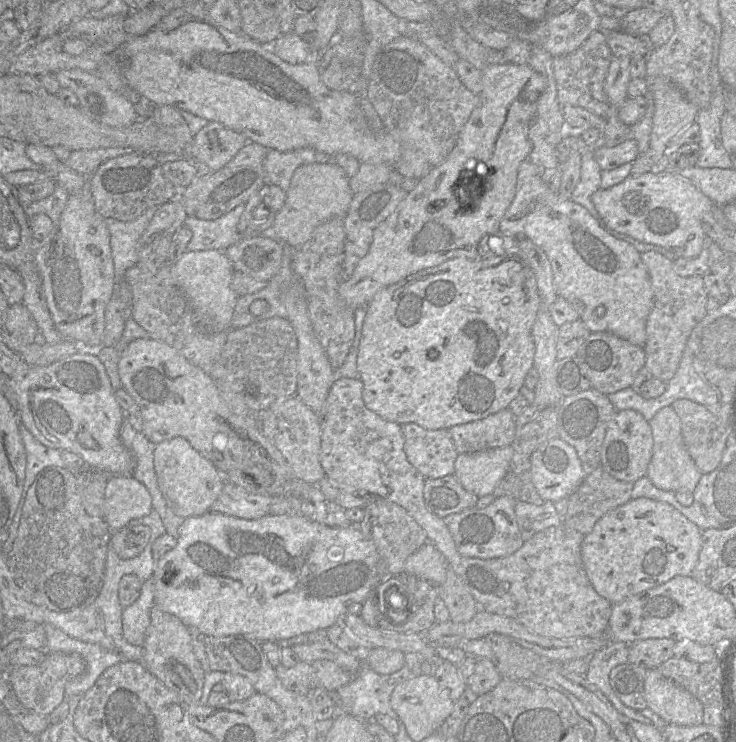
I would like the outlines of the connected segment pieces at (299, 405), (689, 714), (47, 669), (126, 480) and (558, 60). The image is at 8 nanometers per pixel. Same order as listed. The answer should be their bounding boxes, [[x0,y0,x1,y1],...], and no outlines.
[[256,396,325,485],[644,668,704,726],[6,652,86,716],[104,474,152,530],[553,29,614,118]]

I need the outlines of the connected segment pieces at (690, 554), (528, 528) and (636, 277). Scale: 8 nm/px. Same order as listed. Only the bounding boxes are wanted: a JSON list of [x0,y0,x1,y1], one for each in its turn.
[[581,497,701,604],[515,500,562,542],[499,158,654,347]]

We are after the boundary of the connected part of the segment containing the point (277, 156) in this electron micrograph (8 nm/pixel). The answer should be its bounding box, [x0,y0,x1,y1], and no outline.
[263,147,331,191]

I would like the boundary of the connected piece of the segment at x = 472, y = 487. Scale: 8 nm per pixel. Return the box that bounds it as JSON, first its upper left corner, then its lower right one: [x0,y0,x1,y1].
[453,445,512,498]

